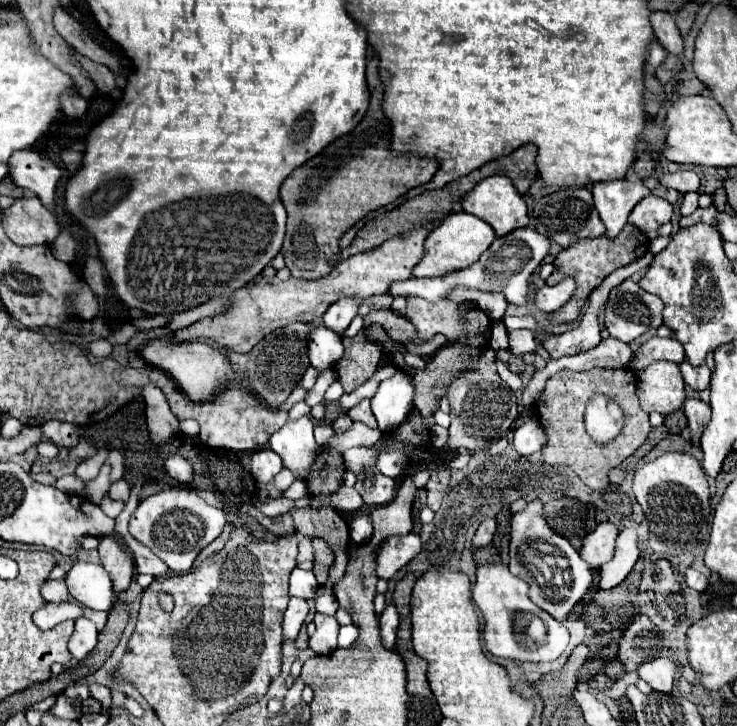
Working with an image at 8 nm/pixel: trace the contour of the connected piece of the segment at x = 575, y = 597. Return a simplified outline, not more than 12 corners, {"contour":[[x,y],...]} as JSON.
{"contour":[[528,502],[510,528],[510,570],[566,620],[592,570]]}

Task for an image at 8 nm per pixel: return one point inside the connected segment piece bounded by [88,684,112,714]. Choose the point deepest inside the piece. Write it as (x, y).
(102, 693)

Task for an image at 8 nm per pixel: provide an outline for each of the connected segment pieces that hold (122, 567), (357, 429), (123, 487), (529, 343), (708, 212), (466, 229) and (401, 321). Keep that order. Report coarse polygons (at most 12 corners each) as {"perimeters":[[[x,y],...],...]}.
{"perimeters":[[[116,536],[100,538],[102,566],[114,590],[124,592],[134,576],[132,556]],[[354,422],[335,434],[327,447],[340,453],[352,447],[372,447],[378,432]],[[124,478],[110,486],[110,498],[128,498],[130,484]],[[508,330],[512,356],[538,354],[532,332]],[[714,204],[698,208],[694,214],[684,216],[680,226],[694,226],[698,222],[716,226]],[[450,214],[424,244],[414,276],[474,264],[496,240],[490,224]],[[372,310],[364,324],[380,324],[388,336],[406,336],[412,324],[392,310]]]}

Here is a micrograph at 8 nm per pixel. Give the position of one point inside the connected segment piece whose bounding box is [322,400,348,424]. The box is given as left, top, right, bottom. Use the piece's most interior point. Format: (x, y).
(333, 410)

